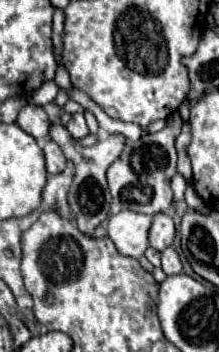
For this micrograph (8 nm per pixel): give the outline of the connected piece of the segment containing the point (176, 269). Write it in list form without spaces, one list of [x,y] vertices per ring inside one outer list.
[[[167,247],[163,253],[161,253],[161,269],[167,273],[167,275],[177,275],[183,271],[181,267],[181,259],[177,255],[177,251],[173,247]]]

